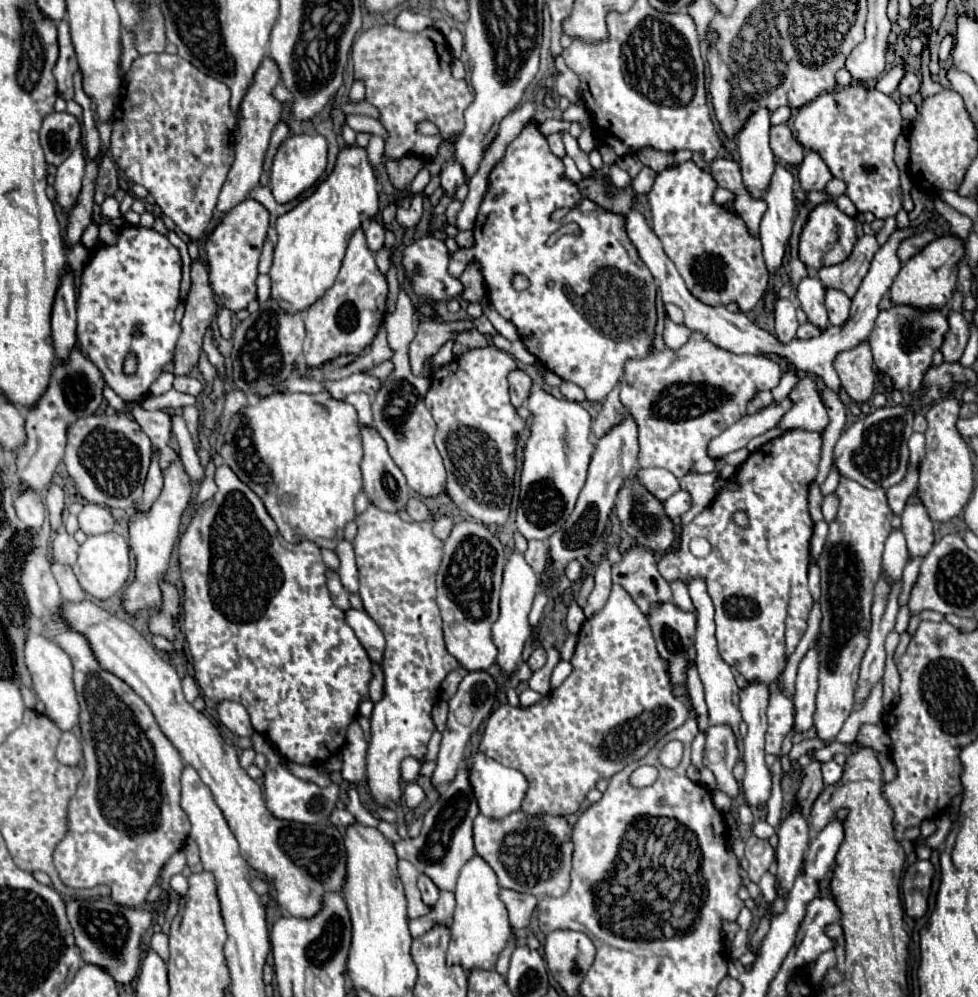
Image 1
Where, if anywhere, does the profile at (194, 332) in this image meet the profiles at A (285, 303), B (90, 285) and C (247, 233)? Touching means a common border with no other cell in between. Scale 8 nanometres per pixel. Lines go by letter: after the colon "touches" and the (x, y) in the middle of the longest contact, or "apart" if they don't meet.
A: apart
B: touches (176, 342)
C: touches (210, 281)

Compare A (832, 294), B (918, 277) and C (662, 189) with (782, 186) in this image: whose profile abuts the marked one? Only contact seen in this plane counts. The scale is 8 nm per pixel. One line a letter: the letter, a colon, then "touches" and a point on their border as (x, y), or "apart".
A: apart
B: apart
C: touches (763, 256)

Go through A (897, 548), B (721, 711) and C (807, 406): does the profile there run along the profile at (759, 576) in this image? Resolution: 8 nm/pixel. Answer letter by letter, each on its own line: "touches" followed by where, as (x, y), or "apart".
A: apart
B: touches (713, 619)
C: touches (804, 429)

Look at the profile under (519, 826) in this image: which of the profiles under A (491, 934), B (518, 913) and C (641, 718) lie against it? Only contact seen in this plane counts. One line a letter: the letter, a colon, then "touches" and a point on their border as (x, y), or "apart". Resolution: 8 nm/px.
A: touches (491, 869)
B: touches (520, 891)
C: touches (541, 815)

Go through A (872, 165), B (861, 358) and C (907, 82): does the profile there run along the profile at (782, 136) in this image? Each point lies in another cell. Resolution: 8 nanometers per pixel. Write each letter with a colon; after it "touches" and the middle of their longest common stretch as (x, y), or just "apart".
A: touches (797, 139)
B: apart
C: apart

